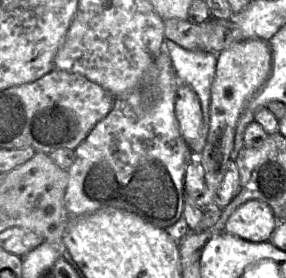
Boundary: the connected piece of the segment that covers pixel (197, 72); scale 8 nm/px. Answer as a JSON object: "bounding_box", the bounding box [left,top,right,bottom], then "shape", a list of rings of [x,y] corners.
{"bounding_box":[165,40,218,156],"shape":[[[165,40],[165,46],[179,82],[192,88],[200,101],[203,124],[197,142],[191,144],[191,152],[194,156],[199,156],[203,151],[209,131],[210,90],[215,76],[218,53],[190,51],[170,40]]]}

